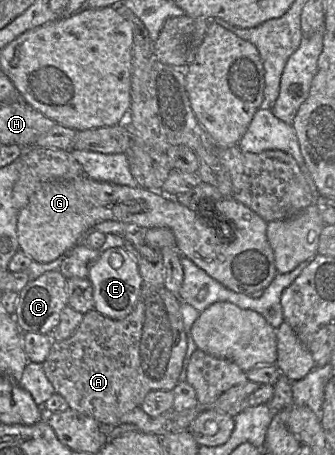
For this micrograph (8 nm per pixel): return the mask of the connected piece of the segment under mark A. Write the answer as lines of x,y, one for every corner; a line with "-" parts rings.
142,281
142,287
136,305
133,311
124,319
113,320
101,315
94,309
85,313
79,327
68,339
51,344
49,354
42,363
44,374
54,388
54,394
58,394
64,398
68,409
90,416
100,425
116,426
119,425
119,420
124,414
141,405
143,399
149,392
155,390
172,391
178,384
178,378
182,371
183,360
187,349
186,333
183,329
180,314
180,304
181,300
178,296
174,296
165,287
152,288
150,285
144,285

